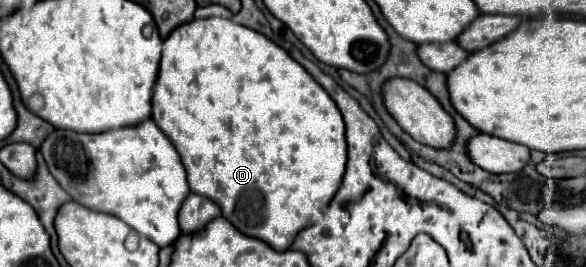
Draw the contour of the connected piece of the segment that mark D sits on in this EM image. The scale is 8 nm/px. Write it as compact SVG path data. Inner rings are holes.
M194 19L176 27L164 41L160 61L152 119L180 153L192 193L216 201L222 215L244 235L262 239L276 251L286 251L296 233L326 211L342 183L348 145L340 109L282 47L228 19Z

